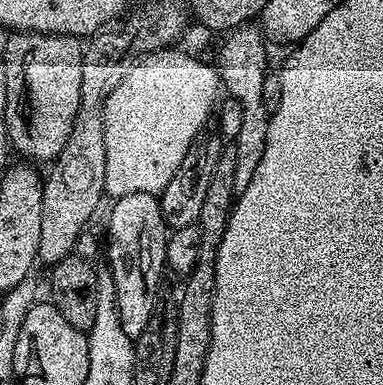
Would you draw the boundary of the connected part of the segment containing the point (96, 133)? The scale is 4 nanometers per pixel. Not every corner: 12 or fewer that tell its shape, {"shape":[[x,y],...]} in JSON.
{"shape":[[80,98],[46,174],[38,260],[69,257],[105,193],[107,98]]}

